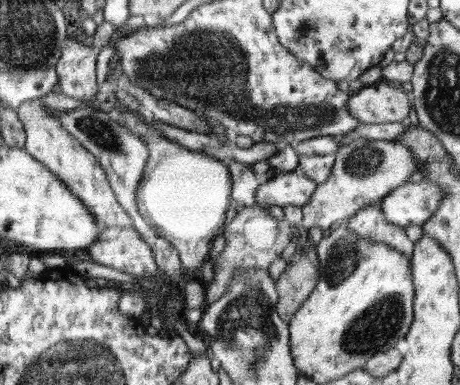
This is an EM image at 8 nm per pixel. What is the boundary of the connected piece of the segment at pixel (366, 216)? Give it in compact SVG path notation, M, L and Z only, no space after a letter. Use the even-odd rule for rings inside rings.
M381 203L368 205L364 210L360 209L356 216L352 216L347 227L356 233L358 239L362 241L376 241L376 243L386 243L392 249L400 251L402 255L412 259L414 244L406 235L405 228L392 225L386 221L386 216L381 211Z

